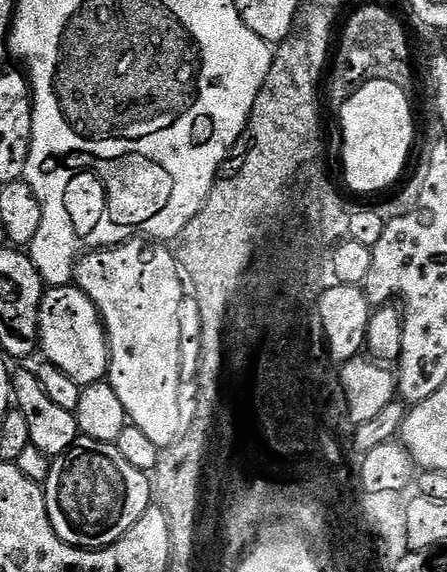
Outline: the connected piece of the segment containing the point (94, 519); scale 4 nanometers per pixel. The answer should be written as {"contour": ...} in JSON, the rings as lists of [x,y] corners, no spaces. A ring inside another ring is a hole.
{"contour":[[[84,437],[78,438],[73,446],[50,462],[49,475],[43,486],[47,517],[57,536],[72,547],[109,547],[119,541],[119,537],[123,537],[123,533],[127,533],[131,525],[135,525],[135,521],[139,521],[139,517],[143,517],[143,513],[151,505],[150,476],[135,469],[135,465],[130,465],[114,444],[100,443]]]}

